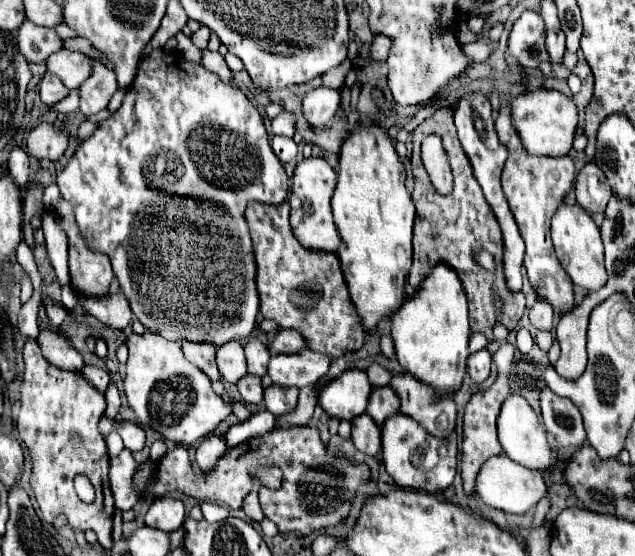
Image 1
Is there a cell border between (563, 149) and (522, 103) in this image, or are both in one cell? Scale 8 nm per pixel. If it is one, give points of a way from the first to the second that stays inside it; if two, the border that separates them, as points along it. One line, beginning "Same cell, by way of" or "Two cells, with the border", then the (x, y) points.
Same cell, by way of (540, 117)

